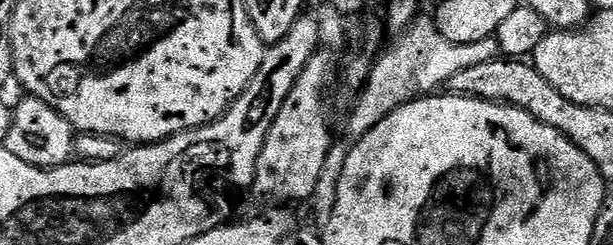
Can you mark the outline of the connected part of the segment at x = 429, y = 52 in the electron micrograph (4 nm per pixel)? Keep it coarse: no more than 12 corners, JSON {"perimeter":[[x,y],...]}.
{"perimeter":[[421,16],[373,61],[310,200],[333,219],[352,143],[458,72],[501,57],[493,36],[454,44]]}

